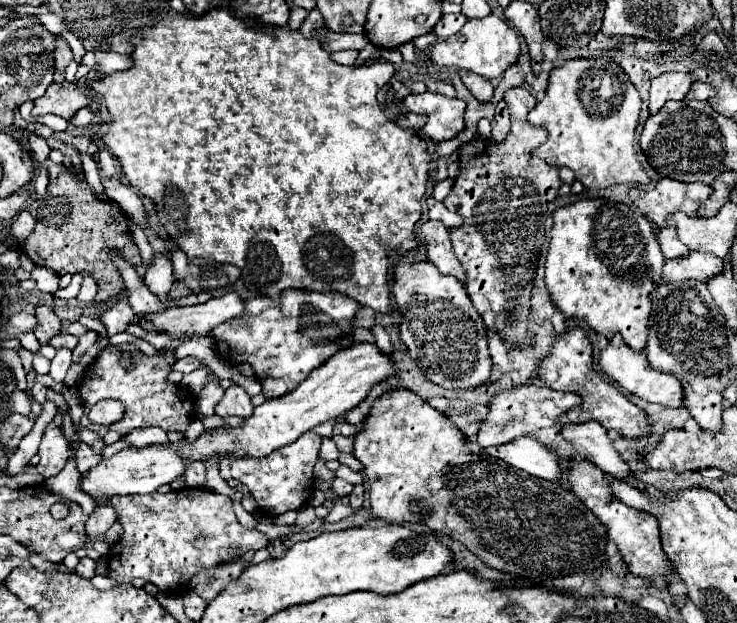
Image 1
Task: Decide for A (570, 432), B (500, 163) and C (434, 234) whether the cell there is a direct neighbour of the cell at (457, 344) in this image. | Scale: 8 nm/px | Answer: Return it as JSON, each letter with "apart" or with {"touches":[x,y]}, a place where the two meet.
{"A":"apart","B":{"touches":[475,306]},"C":{"touches":[445,274]}}

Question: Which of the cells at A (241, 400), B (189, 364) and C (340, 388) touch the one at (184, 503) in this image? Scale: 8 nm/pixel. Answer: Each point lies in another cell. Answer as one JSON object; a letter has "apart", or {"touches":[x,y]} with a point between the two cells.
{"A":"apart","B":"apart","C":{"touches":[134,495]}}

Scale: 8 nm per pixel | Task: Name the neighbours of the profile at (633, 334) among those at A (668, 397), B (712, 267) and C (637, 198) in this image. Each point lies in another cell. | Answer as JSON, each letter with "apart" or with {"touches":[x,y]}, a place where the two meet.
{"A":{"touches":[626,343]},"B":{"touches":[661,272]},"C":{"touches":[642,215]}}

